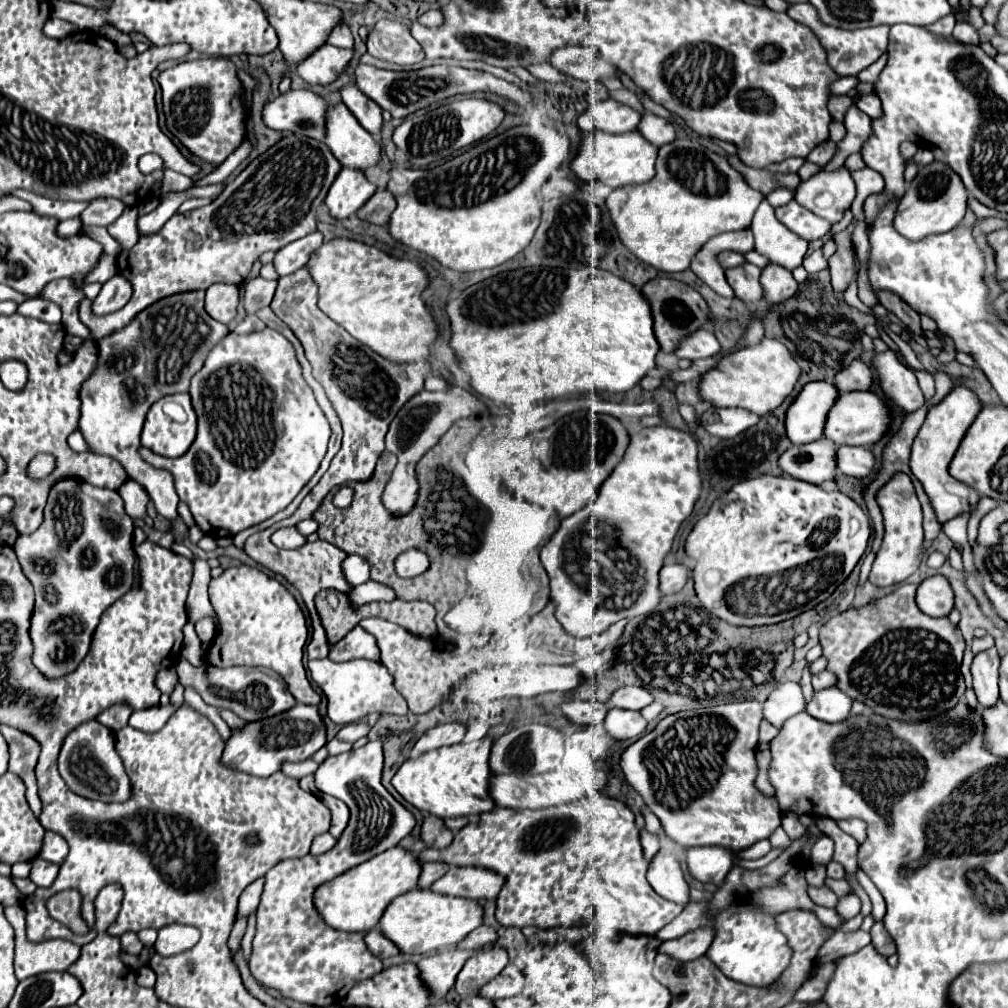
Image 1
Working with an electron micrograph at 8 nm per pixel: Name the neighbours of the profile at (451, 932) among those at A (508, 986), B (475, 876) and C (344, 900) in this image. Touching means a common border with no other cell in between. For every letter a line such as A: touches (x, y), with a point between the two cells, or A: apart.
A: apart
B: touches (453, 895)
C: touches (394, 899)

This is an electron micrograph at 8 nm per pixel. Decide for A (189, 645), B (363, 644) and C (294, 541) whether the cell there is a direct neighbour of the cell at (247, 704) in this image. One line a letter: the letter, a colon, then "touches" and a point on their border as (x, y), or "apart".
A: touches (191, 663)
B: apart
C: apart

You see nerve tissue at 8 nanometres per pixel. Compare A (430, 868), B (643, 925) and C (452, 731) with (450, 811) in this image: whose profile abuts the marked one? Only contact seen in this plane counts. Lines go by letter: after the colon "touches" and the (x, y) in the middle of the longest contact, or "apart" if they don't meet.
A: apart
B: touches (489, 811)
C: touches (452, 744)

